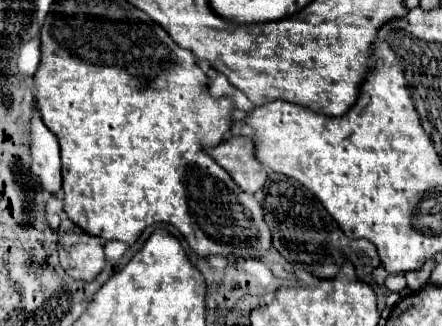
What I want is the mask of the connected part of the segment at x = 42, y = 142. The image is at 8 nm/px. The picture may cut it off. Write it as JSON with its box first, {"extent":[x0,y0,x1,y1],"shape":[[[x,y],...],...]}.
{"extent":[30,110,62,196],"shape":[[[38,110],[32,112],[32,166],[30,170],[40,178],[40,184],[52,196],[62,190],[60,174],[60,148],[56,136],[44,126]]]}

